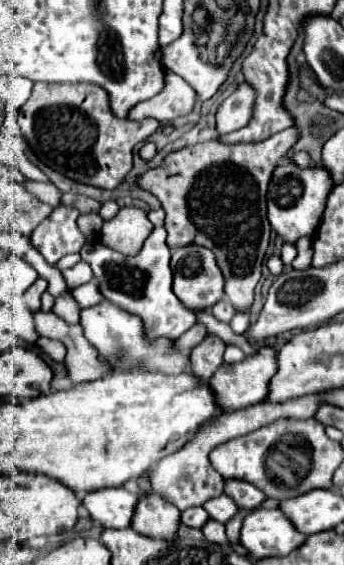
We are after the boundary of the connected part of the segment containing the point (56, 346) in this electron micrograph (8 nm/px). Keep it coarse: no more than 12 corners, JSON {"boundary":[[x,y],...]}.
{"boundary":[[40,337],[36,345],[56,362],[66,348],[60,341]]}

